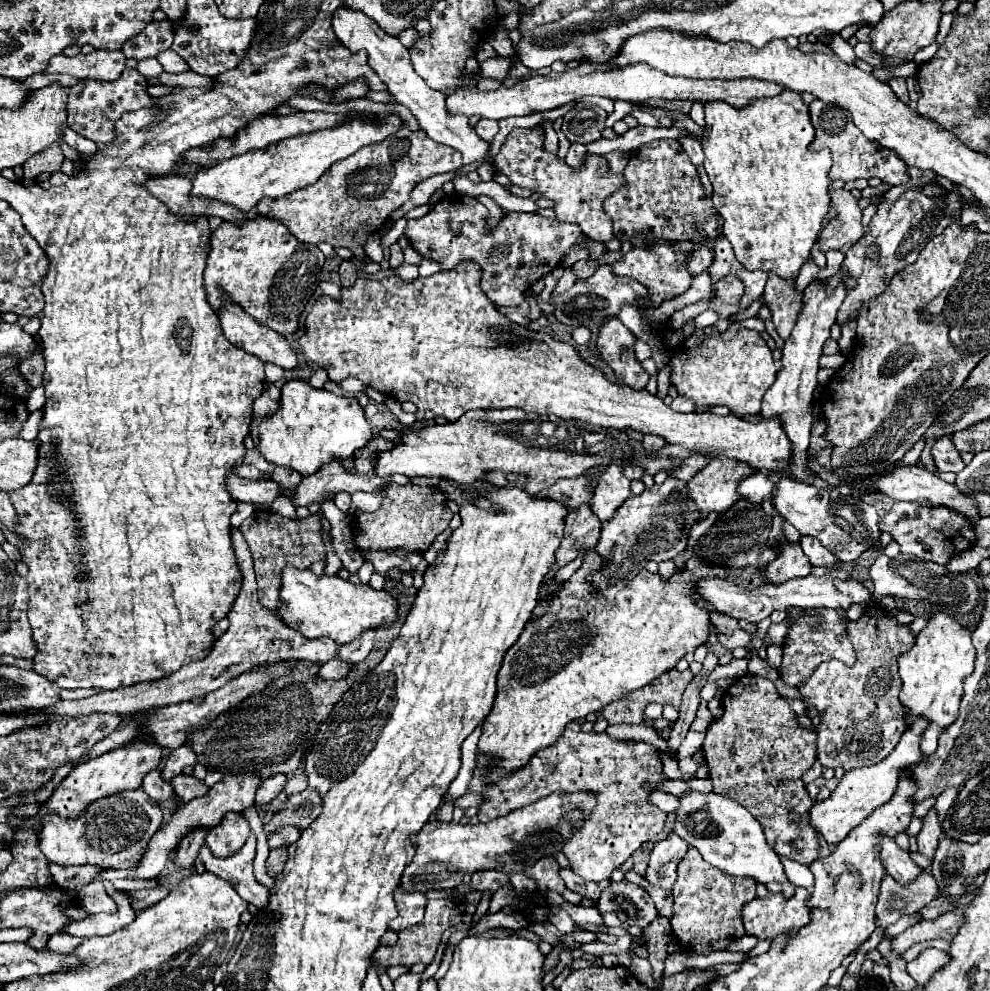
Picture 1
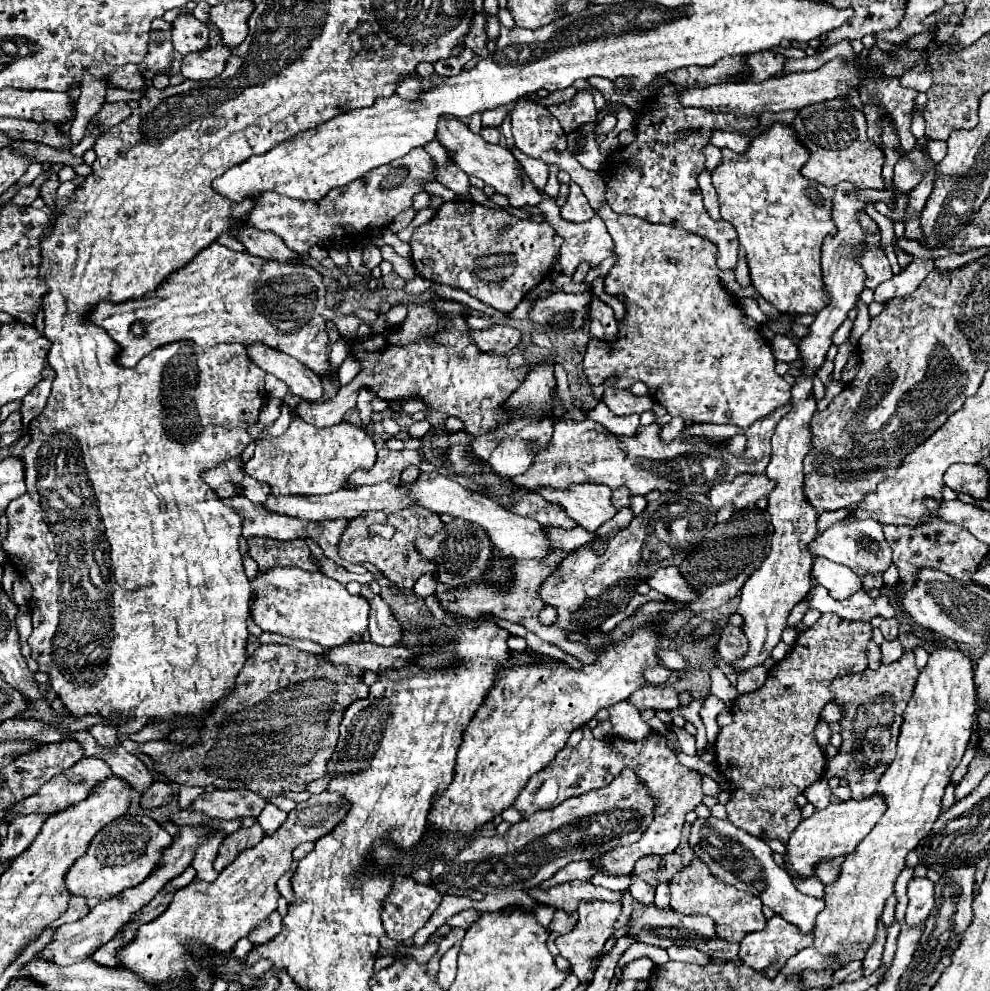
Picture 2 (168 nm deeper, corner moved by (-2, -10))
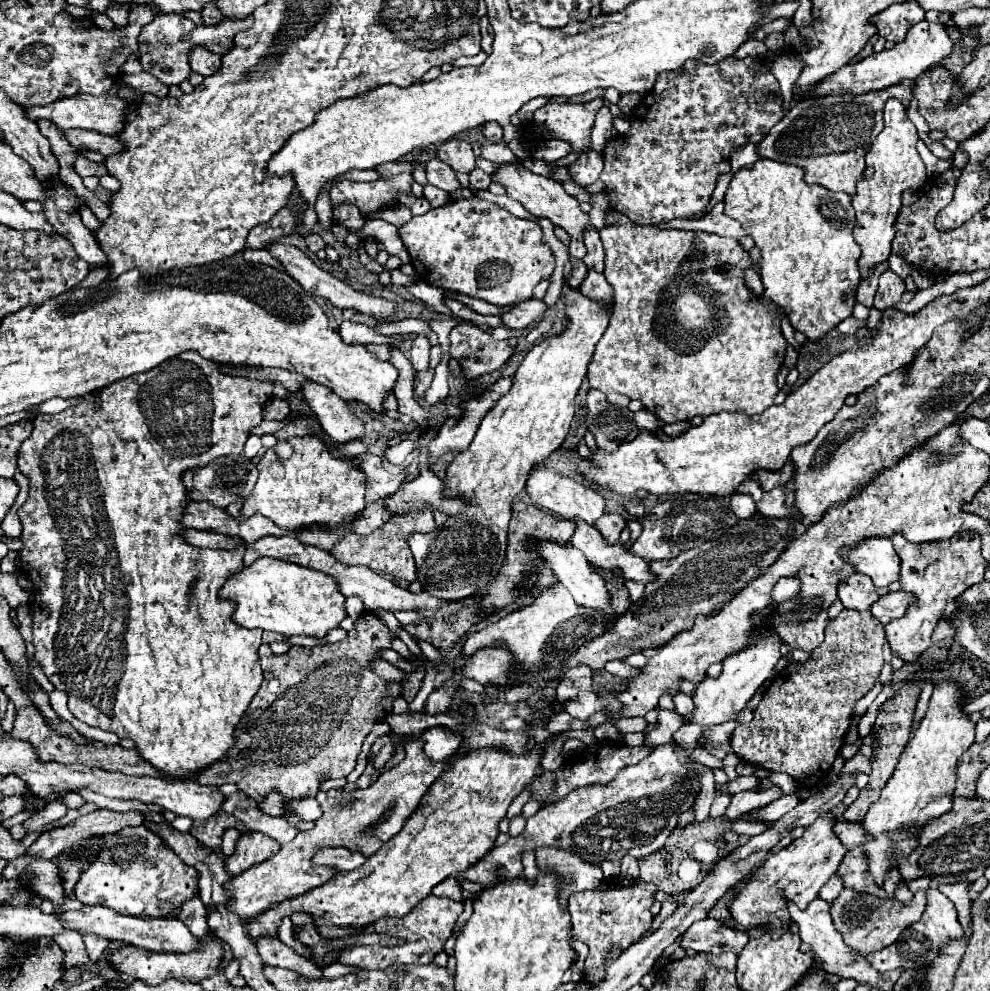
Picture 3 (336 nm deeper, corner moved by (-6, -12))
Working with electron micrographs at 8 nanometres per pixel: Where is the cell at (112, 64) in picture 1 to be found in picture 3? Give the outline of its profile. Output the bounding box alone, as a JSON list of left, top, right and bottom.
[127,70,167,98]

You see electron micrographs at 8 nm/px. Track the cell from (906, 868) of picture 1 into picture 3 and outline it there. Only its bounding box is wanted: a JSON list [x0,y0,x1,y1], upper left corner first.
[867,888,963,972]

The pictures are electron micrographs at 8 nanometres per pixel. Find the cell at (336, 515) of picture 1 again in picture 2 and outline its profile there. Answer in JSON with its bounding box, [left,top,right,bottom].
[363,584,403,646]

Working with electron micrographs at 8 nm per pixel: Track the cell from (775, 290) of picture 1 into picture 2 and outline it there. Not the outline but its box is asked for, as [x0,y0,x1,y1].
[771,336,799,364]

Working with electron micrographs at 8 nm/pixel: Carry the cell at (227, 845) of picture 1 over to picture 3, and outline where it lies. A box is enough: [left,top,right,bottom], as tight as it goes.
[225,832,281,874]

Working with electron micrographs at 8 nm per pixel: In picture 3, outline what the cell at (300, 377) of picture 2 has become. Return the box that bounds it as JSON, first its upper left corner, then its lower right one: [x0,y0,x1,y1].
[301,380,365,442]

